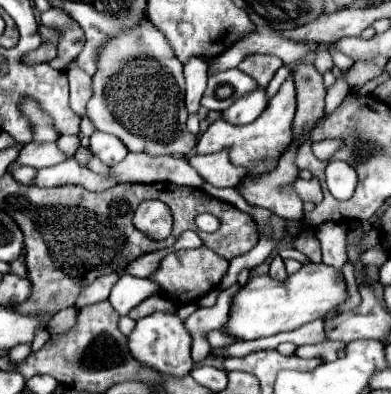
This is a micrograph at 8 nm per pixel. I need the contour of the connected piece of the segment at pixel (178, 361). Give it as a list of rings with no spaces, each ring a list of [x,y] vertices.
[[[154,313],[136,321],[134,331],[128,335],[128,349],[140,365],[152,367],[160,375],[184,377],[194,367],[190,359],[190,335],[176,313]]]

